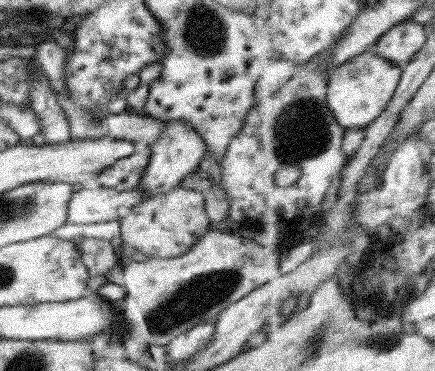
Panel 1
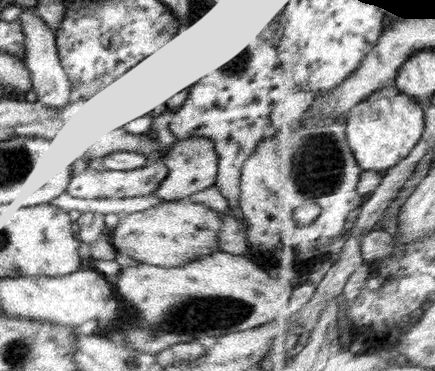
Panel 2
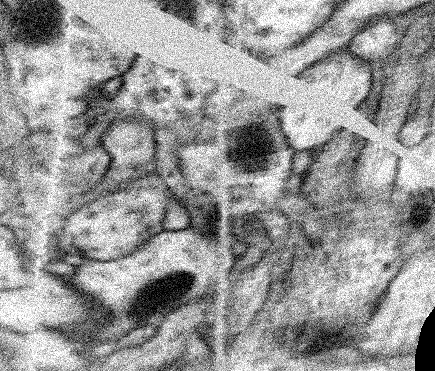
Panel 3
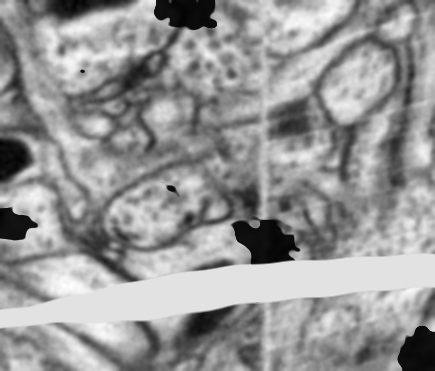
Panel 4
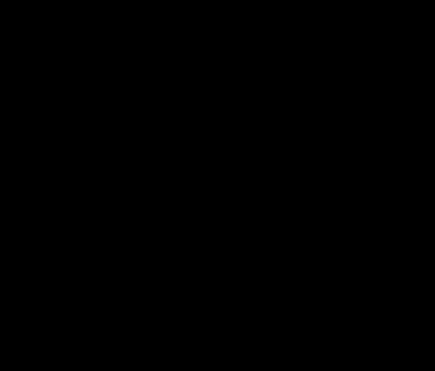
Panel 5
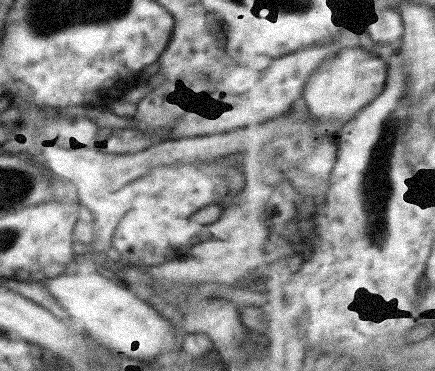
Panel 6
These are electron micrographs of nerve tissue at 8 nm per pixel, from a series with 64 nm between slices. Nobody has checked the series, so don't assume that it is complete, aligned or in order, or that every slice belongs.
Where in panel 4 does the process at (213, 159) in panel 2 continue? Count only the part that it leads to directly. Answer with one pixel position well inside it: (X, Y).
(168, 117)

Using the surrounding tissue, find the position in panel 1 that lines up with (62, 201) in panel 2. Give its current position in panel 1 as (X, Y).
(63, 229)

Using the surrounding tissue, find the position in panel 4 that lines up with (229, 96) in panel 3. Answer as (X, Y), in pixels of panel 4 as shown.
(271, 75)

